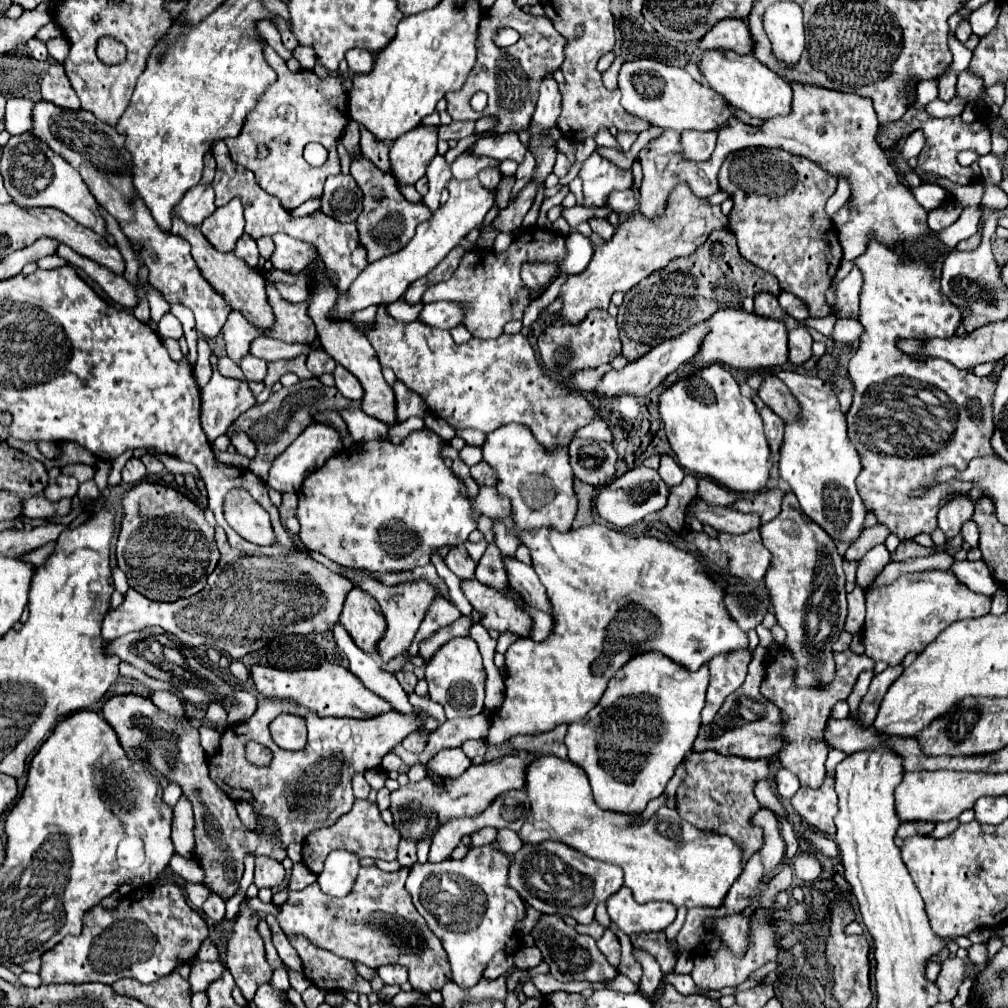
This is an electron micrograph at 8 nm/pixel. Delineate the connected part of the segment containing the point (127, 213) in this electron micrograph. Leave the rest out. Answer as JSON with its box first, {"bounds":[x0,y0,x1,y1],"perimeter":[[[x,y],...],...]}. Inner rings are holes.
{"bounds":[30,100,232,338],"perimeter":[[[46,100],[34,102],[30,132],[38,140],[44,140],[56,154],[60,154],[80,172],[82,180],[86,182],[98,204],[118,220],[128,240],[140,246],[138,256],[142,264],[146,264],[150,270],[152,286],[156,286],[166,296],[168,302],[178,302],[190,308],[196,316],[196,328],[202,336],[206,338],[218,336],[232,308],[202,278],[190,254],[190,244],[180,236],[164,232],[152,218],[146,204],[136,198],[134,184],[132,184],[132,156],[126,150],[126,136],[120,134],[114,124],[106,124],[104,120],[98,120],[96,114],[92,112],[86,112],[82,108],[66,110]]]}

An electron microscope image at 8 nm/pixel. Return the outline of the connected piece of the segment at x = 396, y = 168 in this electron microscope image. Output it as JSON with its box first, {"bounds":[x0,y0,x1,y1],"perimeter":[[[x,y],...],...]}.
{"bounds":[390,128,436,184],"perimeter":[[[414,128],[390,146],[390,166],[398,184],[416,184],[436,154],[436,128]]]}

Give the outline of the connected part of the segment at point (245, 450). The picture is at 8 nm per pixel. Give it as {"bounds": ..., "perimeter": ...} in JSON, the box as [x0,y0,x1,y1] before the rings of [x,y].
{"bounds":[232,432,256,458],"perimeter":[[[234,432],[232,434],[232,444],[234,444],[234,448],[240,452],[240,454],[246,454],[248,458],[252,458],[254,454],[256,454],[256,446],[254,446],[254,442],[248,438],[248,434],[244,434],[244,432]]]}

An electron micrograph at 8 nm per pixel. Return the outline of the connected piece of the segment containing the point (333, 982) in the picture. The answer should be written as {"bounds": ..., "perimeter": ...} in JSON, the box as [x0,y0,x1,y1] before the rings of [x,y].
{"bounds":[288,936,379,1004],"perimeter":[[[288,936],[288,940],[302,958],[304,976],[314,986],[318,986],[324,992],[352,990],[352,992],[366,994],[370,1004],[379,1002],[377,992],[372,990],[368,980],[364,980],[356,972],[352,960],[344,960],[328,950],[320,950],[312,946],[310,940],[304,940],[304,936]]]}

